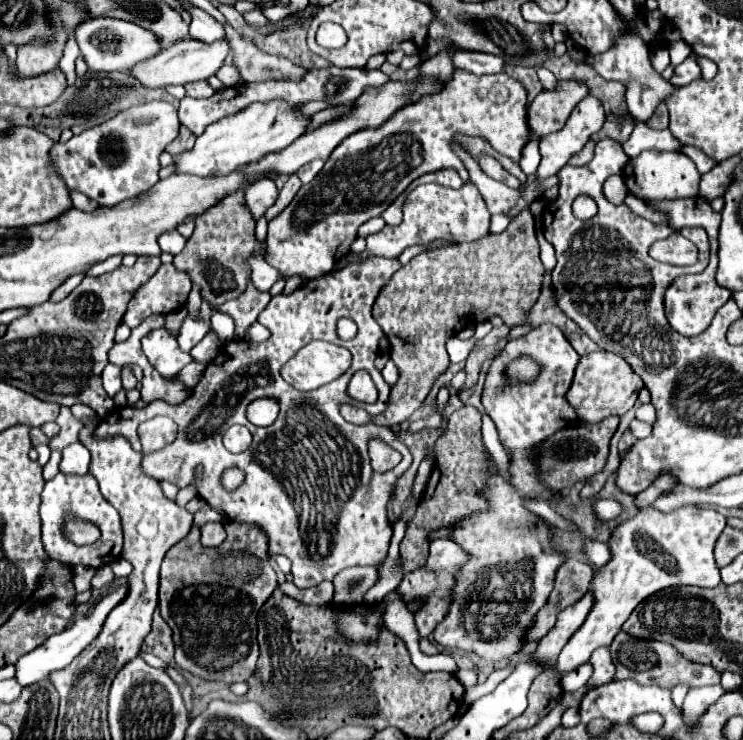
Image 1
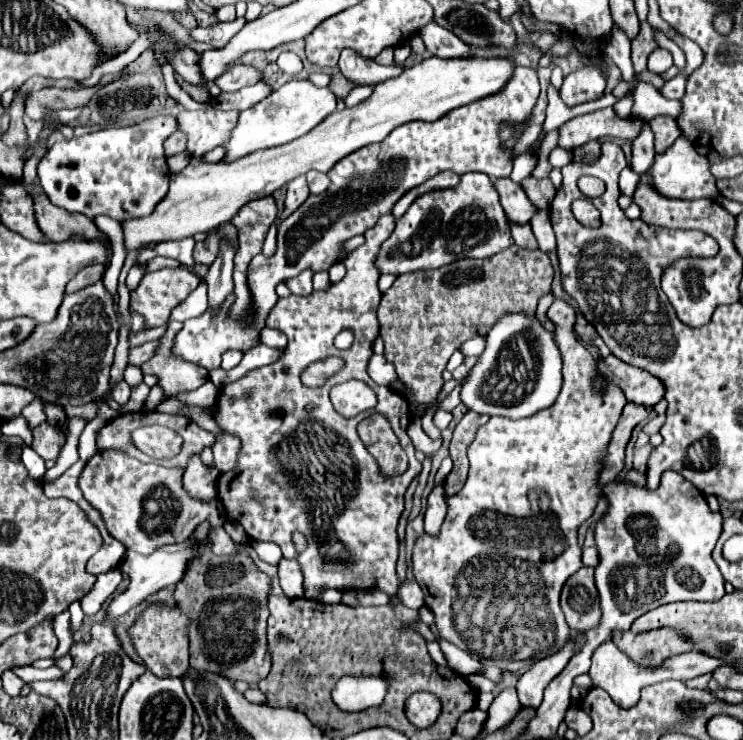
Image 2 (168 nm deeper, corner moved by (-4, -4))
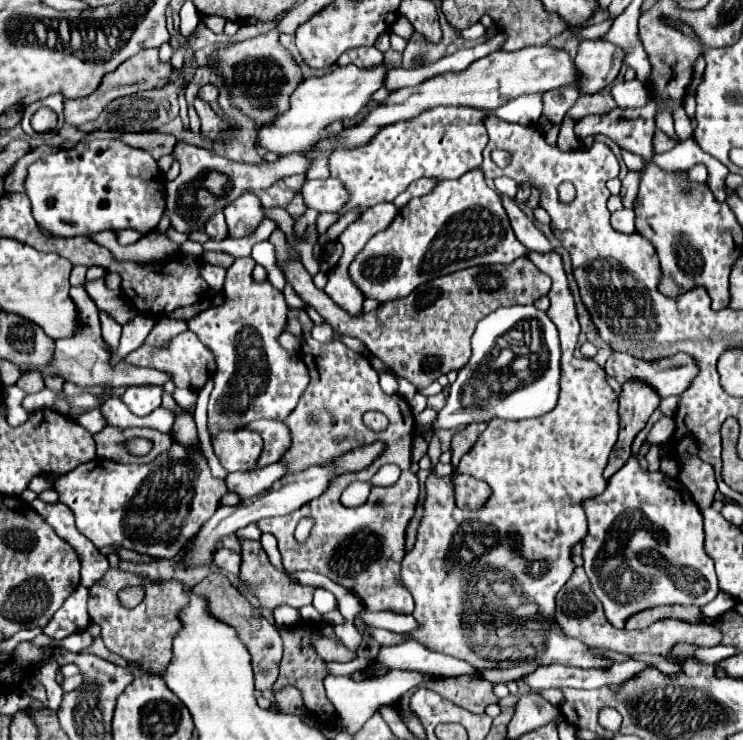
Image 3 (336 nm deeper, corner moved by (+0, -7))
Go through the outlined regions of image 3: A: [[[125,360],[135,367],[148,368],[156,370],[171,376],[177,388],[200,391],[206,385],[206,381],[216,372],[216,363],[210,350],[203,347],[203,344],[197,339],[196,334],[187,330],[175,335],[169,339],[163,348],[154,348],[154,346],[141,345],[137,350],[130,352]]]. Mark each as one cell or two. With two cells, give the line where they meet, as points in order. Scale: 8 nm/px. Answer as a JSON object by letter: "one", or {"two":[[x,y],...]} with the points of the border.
{"A":"one"}

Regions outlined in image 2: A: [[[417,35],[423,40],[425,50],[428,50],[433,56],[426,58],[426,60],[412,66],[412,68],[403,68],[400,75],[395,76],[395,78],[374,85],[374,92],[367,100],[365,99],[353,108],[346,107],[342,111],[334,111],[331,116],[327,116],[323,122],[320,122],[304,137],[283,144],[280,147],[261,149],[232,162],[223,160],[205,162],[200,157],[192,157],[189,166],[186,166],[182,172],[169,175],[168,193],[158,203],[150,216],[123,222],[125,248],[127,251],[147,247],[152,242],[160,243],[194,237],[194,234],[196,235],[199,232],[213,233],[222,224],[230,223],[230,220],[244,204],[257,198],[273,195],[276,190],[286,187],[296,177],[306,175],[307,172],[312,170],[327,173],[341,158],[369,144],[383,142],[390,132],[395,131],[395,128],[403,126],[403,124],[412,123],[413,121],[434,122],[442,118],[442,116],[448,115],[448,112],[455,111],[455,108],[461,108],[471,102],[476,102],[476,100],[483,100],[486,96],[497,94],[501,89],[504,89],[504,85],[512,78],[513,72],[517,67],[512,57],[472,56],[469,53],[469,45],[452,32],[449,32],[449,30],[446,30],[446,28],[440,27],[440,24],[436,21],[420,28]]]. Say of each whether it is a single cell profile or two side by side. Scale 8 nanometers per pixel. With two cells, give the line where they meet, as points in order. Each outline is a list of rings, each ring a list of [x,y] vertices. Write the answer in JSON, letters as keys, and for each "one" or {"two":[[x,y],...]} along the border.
{"A":{"two":[[470,54],[465,57],[455,58],[443,58],[433,55]]}}

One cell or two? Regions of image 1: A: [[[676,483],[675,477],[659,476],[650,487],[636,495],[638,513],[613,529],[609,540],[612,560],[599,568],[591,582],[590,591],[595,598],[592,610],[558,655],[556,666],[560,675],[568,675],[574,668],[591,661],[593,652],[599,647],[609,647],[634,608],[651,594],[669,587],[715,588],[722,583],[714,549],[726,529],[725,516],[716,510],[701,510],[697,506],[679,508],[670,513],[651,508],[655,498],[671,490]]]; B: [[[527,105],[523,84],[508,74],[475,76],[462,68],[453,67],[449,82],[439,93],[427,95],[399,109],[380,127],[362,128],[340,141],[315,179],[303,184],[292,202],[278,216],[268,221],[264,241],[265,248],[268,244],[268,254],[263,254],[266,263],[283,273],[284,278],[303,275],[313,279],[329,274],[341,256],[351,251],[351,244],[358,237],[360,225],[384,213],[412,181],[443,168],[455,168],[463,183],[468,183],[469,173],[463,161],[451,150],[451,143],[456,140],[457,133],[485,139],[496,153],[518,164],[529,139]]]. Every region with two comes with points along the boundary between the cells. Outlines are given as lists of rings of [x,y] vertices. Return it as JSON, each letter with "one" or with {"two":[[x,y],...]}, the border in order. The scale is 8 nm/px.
{"A":"one","B":"one"}

